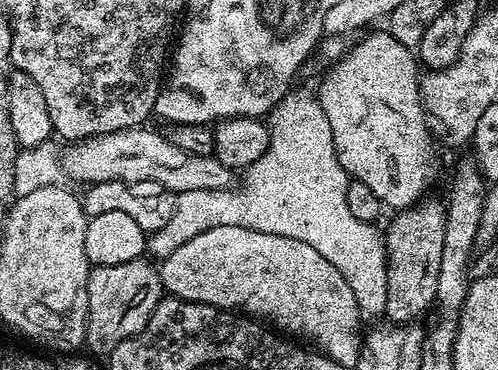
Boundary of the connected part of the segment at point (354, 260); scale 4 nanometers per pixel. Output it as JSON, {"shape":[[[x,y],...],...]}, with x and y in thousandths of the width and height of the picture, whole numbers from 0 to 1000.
{"shape":[[[580,241],[576,259],[536,311],[542,389],[530,419],[488,462],[490,495],[482,505],[476,500],[456,514],[365,519],[351,527],[353,549],[343,549],[329,614],[295,635],[295,684],[307,686],[307,700],[327,703],[341,692],[341,681],[365,670],[373,649],[390,649],[390,638],[422,616],[448,611],[502,616],[510,627],[542,627],[550,638],[582,638],[582,649],[606,649],[606,659],[622,659],[631,681],[663,703],[663,714],[671,714],[671,724],[687,735],[695,768],[703,768],[703,789],[711,789],[711,811],[719,811],[725,862],[733,873],[747,870],[739,876],[761,873],[775,832],[779,684],[771,676],[771,632],[761,608],[717,595],[703,573],[703,559],[695,554],[695,508],[703,484],[687,443],[679,443],[671,368],[663,357],[663,324],[655,324],[655,303],[647,303],[641,262],[629,246],[624,254],[618,243],[594,241]]]}

